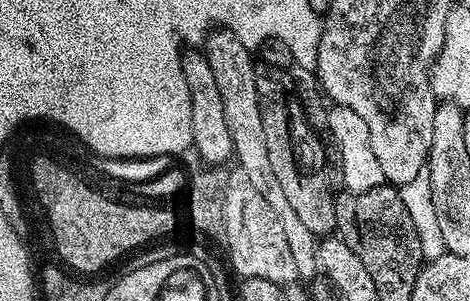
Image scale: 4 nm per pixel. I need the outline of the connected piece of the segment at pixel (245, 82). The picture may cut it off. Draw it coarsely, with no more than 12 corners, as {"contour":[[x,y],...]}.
{"contour":[[223,28],[205,37],[238,168],[286,228],[297,279],[317,277],[317,235],[270,168],[257,63]]}

